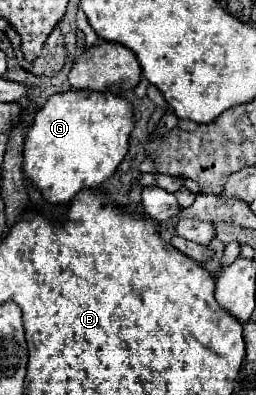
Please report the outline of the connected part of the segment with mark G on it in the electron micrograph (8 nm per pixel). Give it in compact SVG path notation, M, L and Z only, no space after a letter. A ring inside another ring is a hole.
M66 91L52 95L46 105L36 113L34 123L30 125L24 141L24 157L22 157L22 173L28 183L32 183L40 195L52 203L68 203L84 189L96 189L104 181L112 177L120 161L128 151L128 137L134 127L132 105L108 91Z

